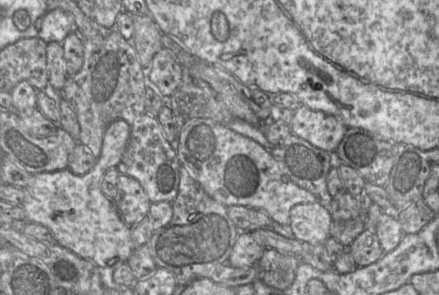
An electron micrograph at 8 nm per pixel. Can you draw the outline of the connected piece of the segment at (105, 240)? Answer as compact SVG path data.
M123 120L112 122L106 129L102 150L94 167L84 175L76 175L69 169L32 174L29 184L24 188L25 197L22 204L28 222L41 224L51 230L56 242L77 256L93 262L97 267L111 267L127 262L136 246L134 245L130 226L120 217L114 201L101 190L101 180L106 170L116 168L125 152L130 138L131 125Z

